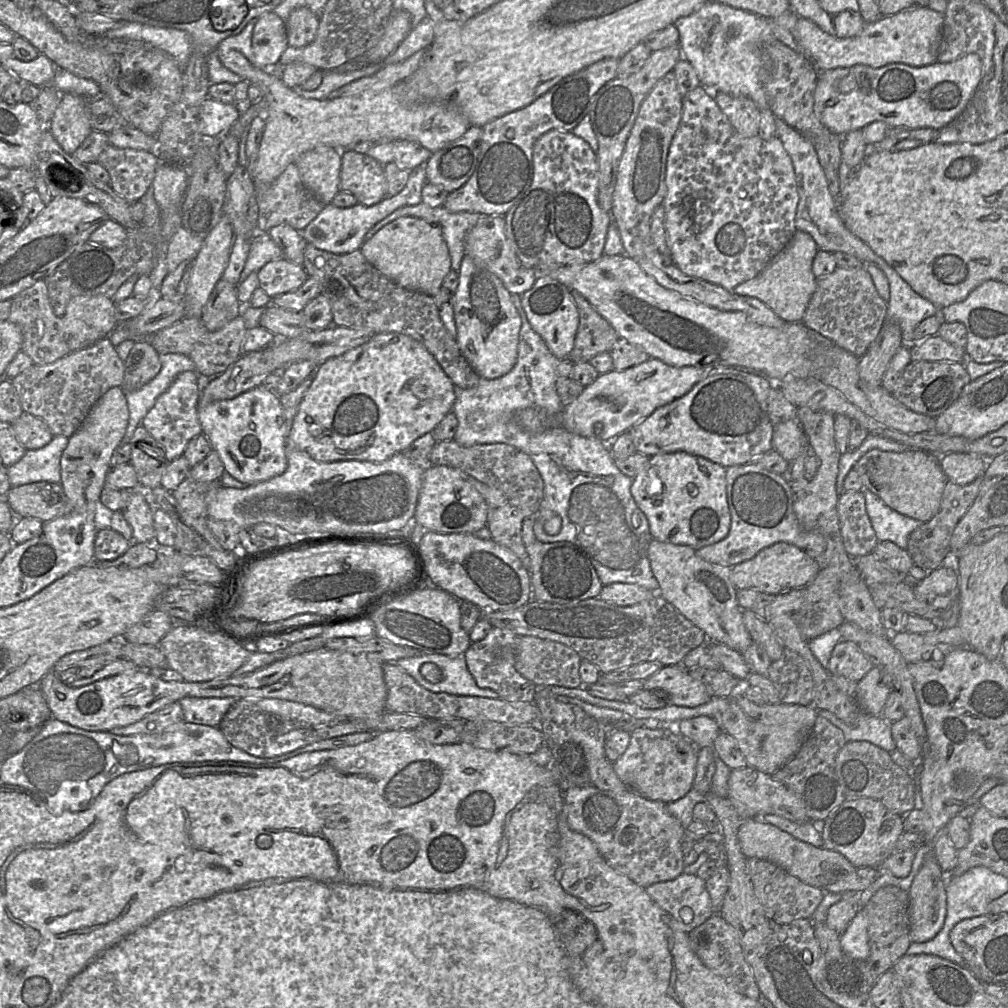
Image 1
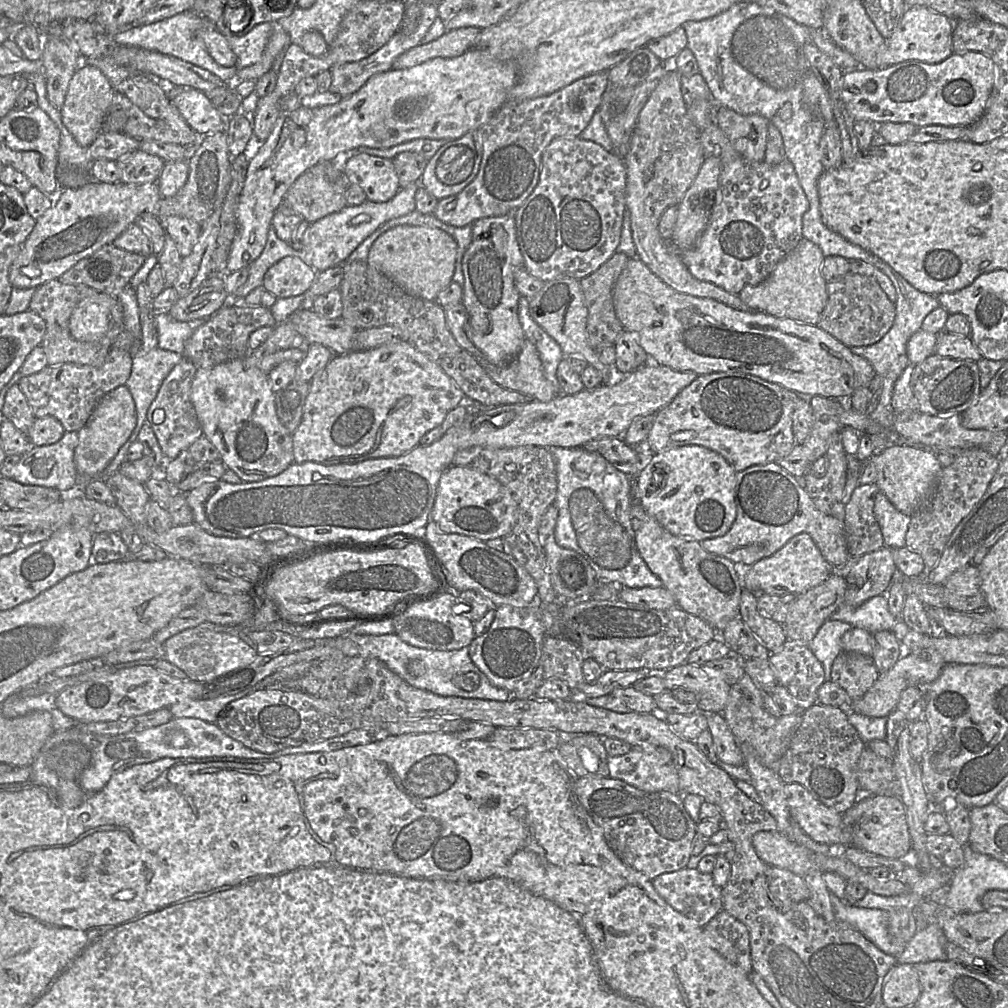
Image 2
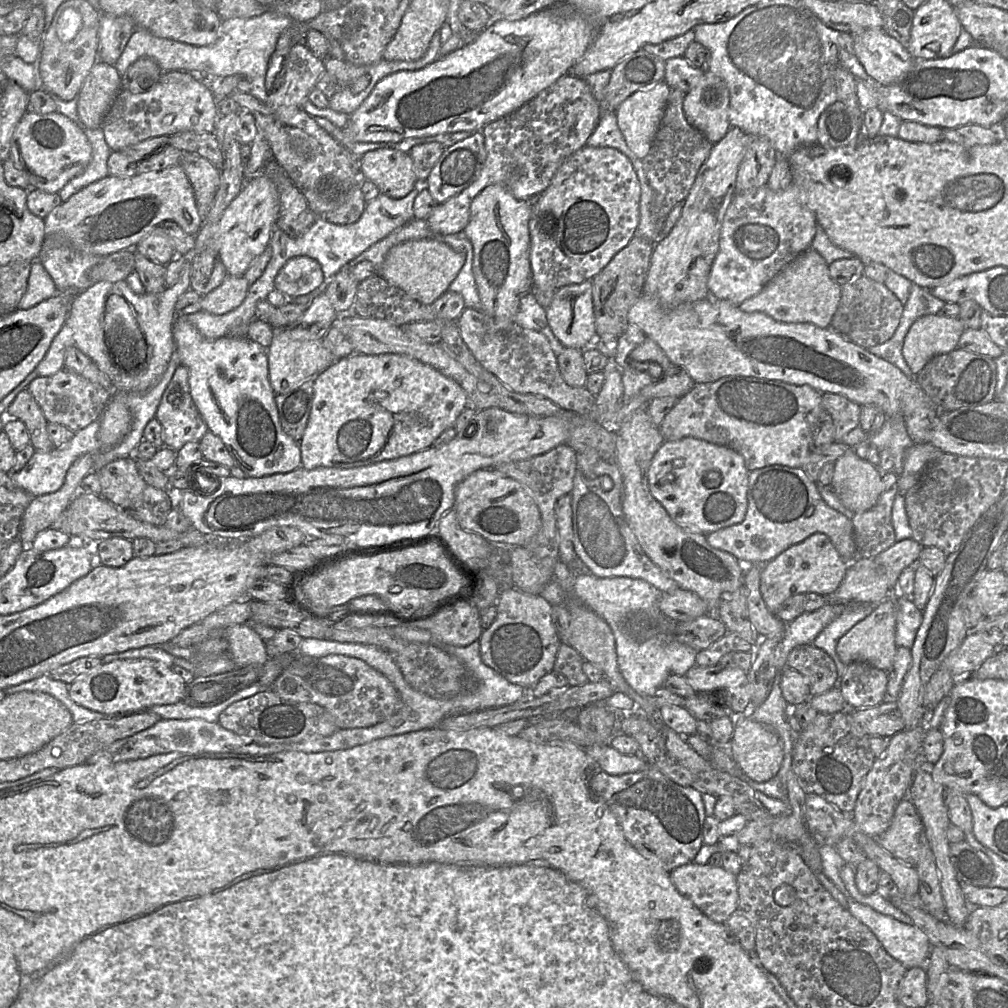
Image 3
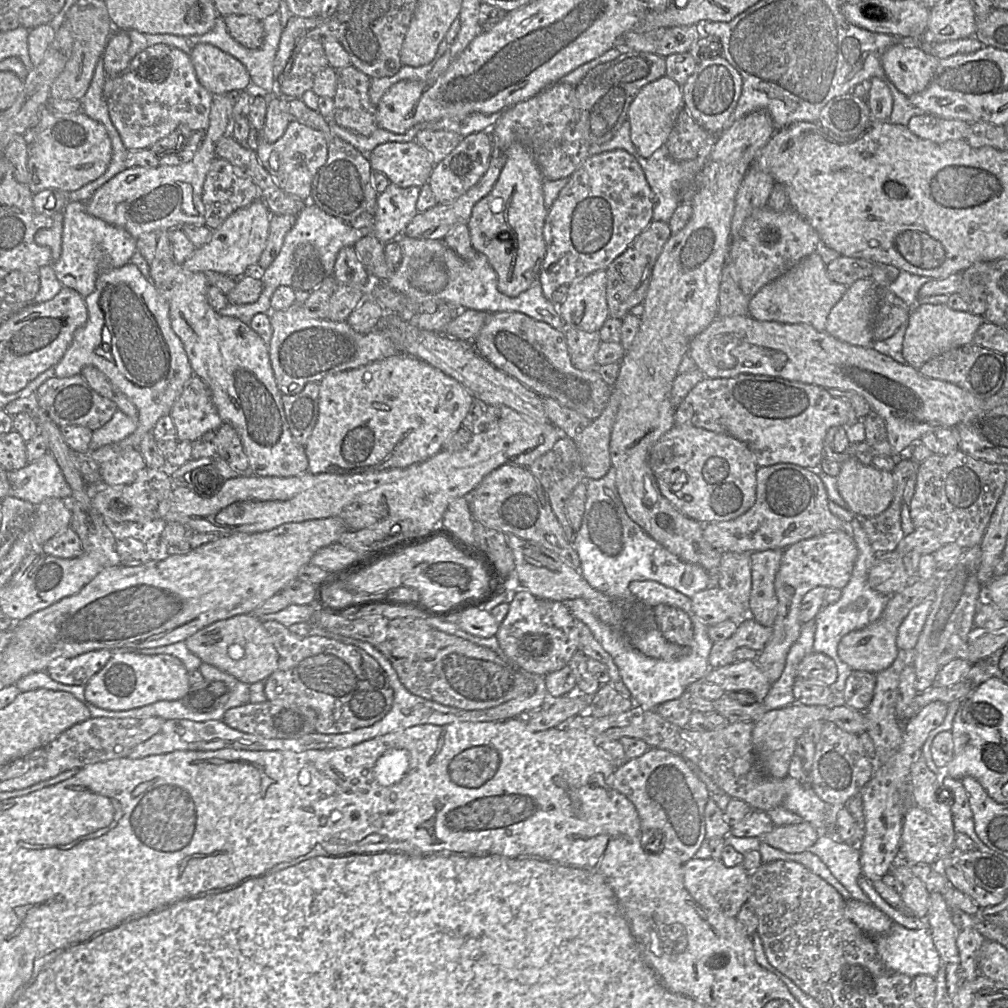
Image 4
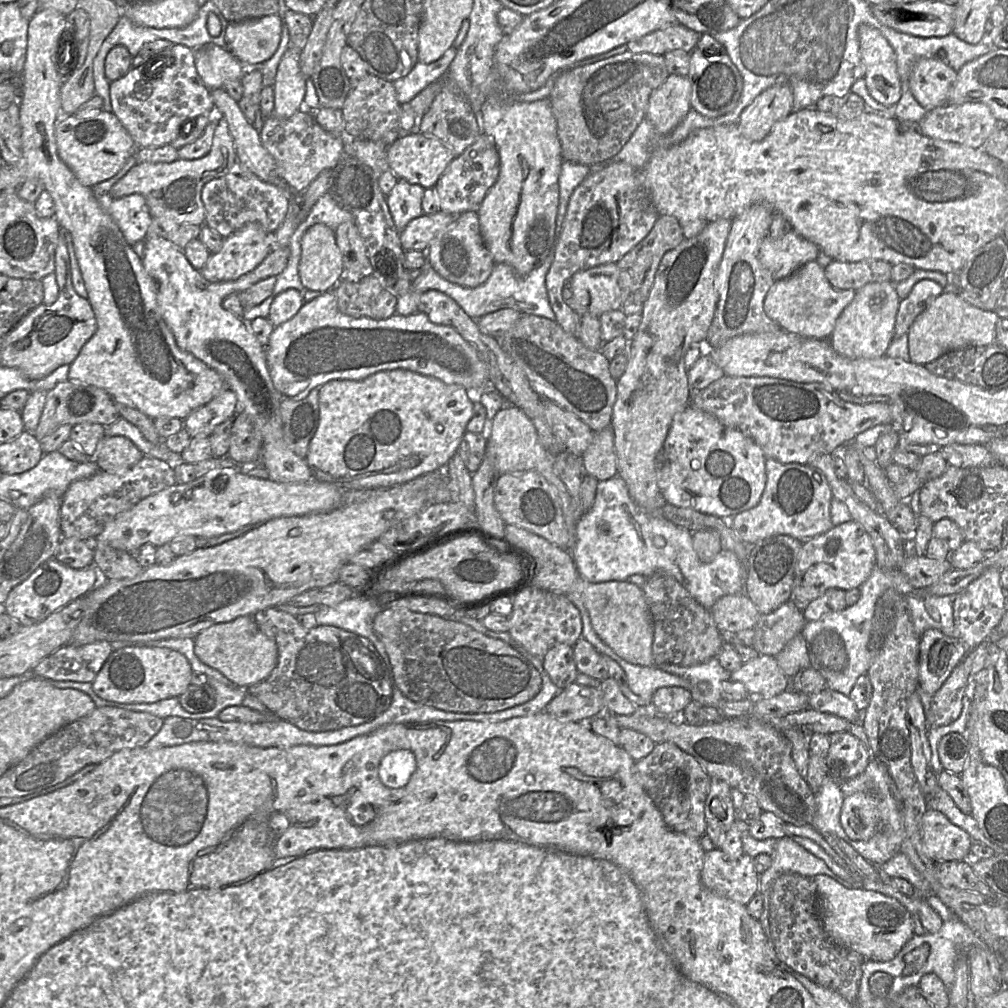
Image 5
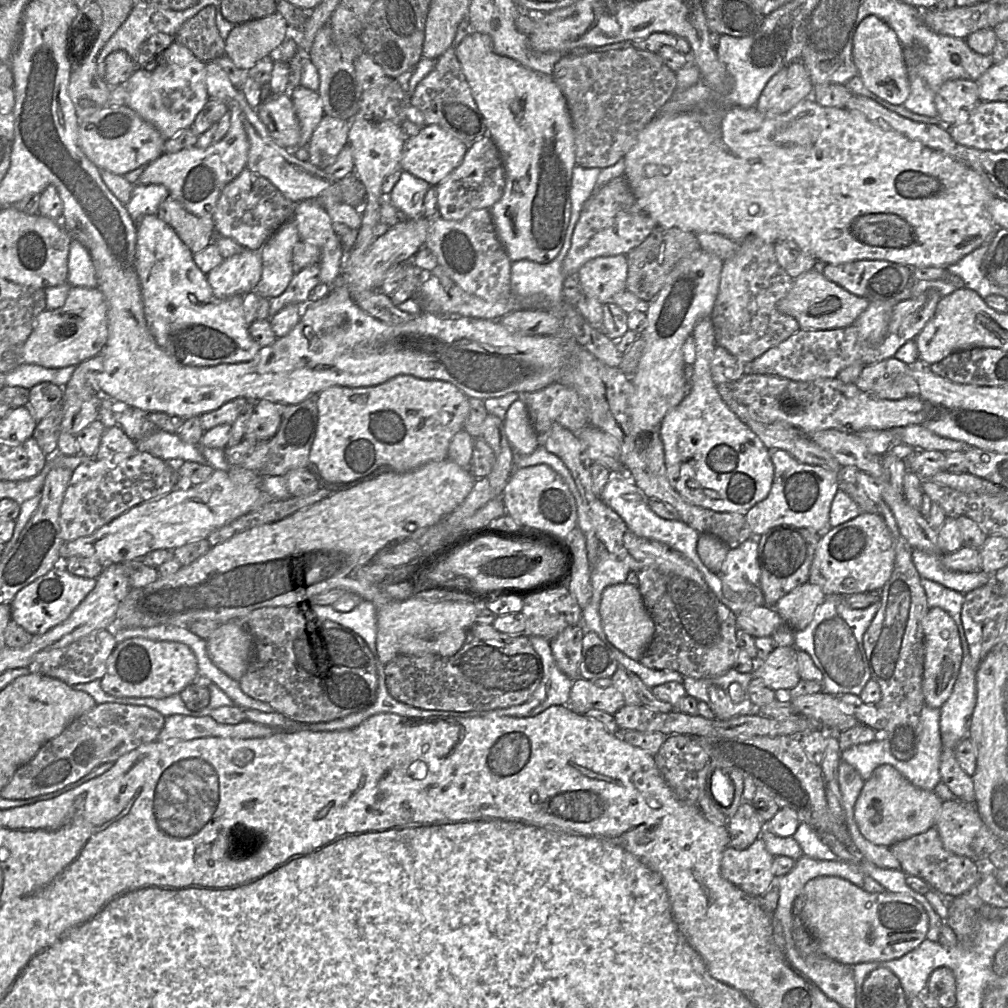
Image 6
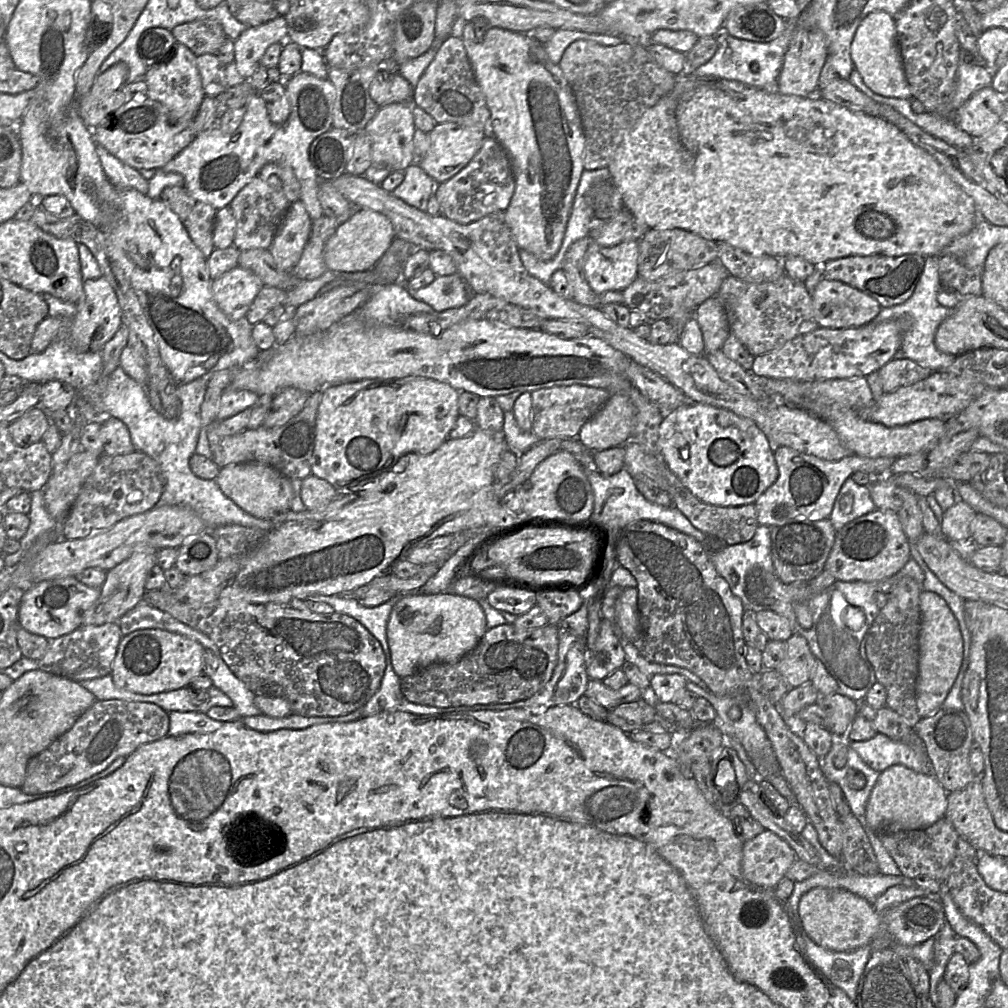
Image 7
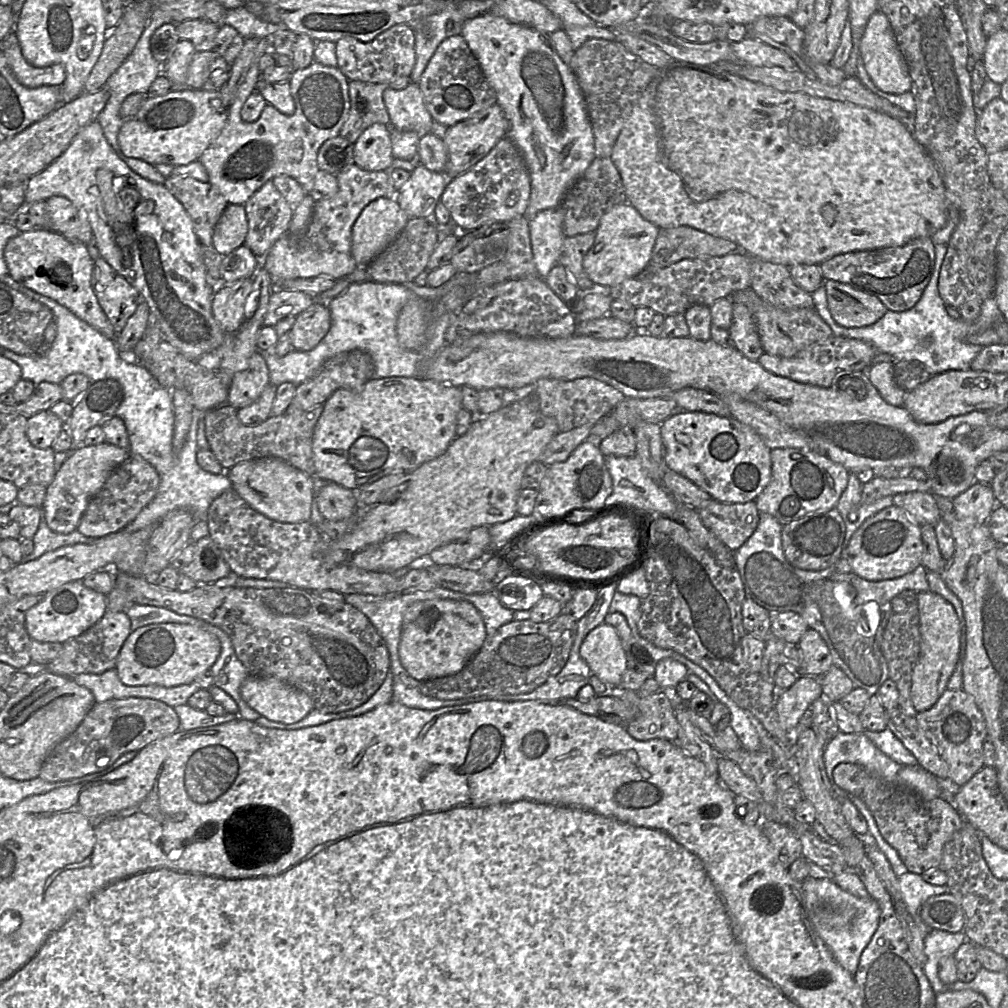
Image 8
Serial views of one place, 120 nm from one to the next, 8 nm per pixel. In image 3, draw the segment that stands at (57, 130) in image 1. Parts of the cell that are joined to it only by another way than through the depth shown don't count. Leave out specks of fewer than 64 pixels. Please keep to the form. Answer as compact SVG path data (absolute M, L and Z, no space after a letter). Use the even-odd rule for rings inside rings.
M98 60L86 76L78 94L77 113L82 125L99 128L121 90L121 74L114 66Z

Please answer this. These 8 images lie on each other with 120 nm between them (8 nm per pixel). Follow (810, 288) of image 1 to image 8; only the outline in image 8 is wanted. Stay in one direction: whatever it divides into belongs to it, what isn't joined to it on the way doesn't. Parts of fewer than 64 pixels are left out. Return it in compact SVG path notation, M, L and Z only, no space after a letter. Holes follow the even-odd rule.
M825 281L827 306L833 320L845 328L871 326L888 311L875 296L858 291L848 284Z

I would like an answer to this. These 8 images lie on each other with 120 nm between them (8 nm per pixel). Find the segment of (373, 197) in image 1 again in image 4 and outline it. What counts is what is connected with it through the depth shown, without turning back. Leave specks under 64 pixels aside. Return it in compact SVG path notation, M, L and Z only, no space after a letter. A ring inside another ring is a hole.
M415 140L379 145L368 159L374 172L384 174L391 184L402 188L422 188L435 167L431 153Z

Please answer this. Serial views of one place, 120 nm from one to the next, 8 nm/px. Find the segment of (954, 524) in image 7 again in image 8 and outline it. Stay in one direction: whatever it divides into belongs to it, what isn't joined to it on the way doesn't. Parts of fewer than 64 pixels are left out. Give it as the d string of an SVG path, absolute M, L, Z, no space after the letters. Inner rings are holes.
M974 482L966 491L952 499L952 505L958 517L972 518L978 523L985 523L993 511L995 501L989 484Z

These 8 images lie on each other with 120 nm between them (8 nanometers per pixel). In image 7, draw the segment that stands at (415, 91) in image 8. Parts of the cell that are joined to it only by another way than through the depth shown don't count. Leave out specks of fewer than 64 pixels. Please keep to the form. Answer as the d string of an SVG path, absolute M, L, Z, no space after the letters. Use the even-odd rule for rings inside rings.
M380 71L369 87L372 100L379 106L393 103L411 103L414 87L399 73Z

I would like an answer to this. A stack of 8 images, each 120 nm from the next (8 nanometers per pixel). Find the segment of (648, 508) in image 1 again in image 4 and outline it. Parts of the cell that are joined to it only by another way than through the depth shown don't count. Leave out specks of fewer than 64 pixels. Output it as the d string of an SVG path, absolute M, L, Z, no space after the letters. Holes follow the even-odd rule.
M674 425L651 448L649 465L661 494L701 524L733 520L756 501L756 458L746 444L729 435Z

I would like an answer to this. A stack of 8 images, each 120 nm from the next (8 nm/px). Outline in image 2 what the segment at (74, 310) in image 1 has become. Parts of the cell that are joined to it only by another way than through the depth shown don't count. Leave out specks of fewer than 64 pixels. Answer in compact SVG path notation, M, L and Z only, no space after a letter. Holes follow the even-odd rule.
M58 279L48 281L37 288L29 304L29 310L38 314L46 324L46 331L41 346L47 358L47 366L57 366L64 363L75 363L92 367L101 367L111 348L111 342L103 337L95 342L81 342L70 333L69 320L72 312L80 301L95 295L98 291L86 285L64 284Z

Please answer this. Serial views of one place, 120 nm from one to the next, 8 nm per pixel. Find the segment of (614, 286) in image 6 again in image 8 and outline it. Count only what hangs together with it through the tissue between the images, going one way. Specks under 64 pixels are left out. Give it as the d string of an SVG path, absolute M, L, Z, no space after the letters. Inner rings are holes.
M629 203L614 206L605 213L595 230L592 248L583 259L583 269L594 287L608 290L643 271L651 263L651 254L660 228L648 222Z

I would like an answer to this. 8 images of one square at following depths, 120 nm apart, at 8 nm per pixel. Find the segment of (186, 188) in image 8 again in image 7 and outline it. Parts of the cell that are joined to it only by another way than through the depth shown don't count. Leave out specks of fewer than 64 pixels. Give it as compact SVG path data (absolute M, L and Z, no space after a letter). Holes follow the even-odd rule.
M184 185L165 188L160 199L178 215L193 243L207 258L215 248L213 230L217 209L194 198Z

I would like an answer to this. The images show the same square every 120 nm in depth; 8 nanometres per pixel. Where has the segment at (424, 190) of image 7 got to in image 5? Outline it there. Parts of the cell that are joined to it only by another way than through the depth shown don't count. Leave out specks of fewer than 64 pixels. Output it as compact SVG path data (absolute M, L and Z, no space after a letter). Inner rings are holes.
M398 179L391 192L386 196L389 211L398 232L404 230L411 220L423 214L424 190L421 185Z

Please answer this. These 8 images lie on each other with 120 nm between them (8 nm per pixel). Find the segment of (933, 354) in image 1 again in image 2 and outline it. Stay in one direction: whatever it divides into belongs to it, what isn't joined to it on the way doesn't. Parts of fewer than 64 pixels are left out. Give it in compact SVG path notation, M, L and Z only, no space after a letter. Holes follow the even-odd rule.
M941 331L937 334L935 354L957 360L982 359L982 355L974 345L970 336Z

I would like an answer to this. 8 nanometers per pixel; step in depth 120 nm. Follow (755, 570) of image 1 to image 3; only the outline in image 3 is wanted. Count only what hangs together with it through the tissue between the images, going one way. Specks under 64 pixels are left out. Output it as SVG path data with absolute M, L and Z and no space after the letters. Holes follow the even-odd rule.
M817 532L762 565L760 592L768 609L775 614L782 603L792 595L830 595L842 582L847 568L848 563L841 558L828 536Z

